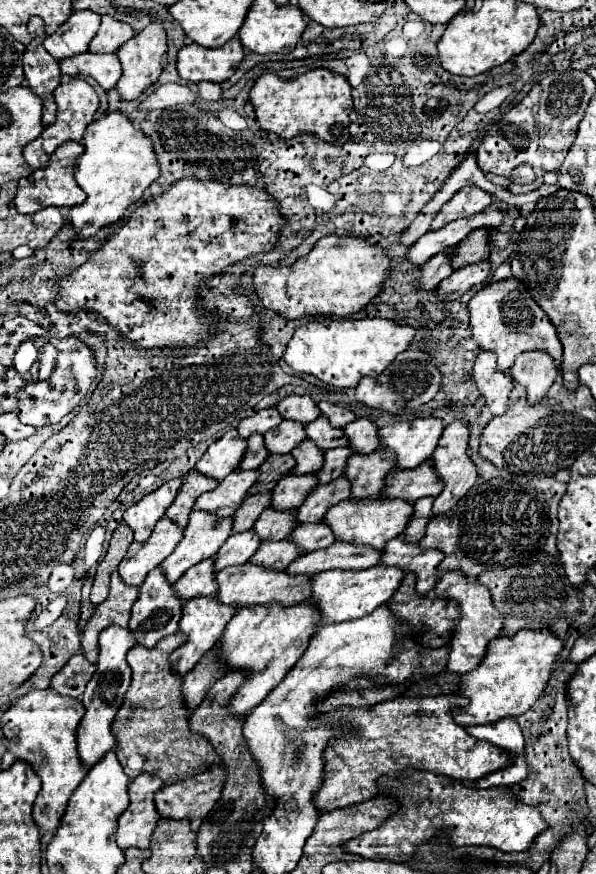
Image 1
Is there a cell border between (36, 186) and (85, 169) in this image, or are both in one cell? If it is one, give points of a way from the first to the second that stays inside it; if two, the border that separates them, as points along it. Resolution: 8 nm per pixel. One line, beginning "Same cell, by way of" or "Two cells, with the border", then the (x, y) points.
Two cells, with the border (65, 211), (72, 206), (82, 204), (87, 198), (84, 190), (78, 186), (74, 176), (76, 160), (84, 152), (84, 145), (81, 141)

